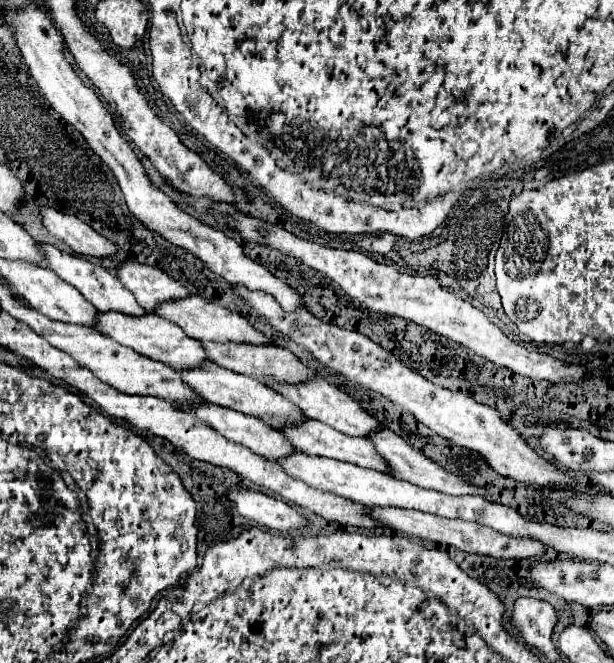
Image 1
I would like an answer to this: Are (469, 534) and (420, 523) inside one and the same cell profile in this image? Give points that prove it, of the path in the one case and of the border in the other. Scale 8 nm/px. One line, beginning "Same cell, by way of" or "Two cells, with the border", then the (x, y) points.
Same cell, by way of (467, 530)

